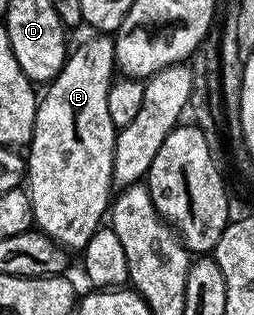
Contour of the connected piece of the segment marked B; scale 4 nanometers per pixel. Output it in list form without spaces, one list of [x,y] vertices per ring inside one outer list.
[[[109,35],[89,36],[93,37],[87,38],[78,49],[76,46],[66,57],[57,78],[48,82],[46,89],[49,90],[40,94],[33,137],[27,146],[27,192],[33,204],[33,224],[66,251],[84,250],[91,235],[102,224],[101,216],[104,213],[106,216],[110,208],[109,189],[114,188],[113,160],[119,131],[115,123],[111,123],[111,111],[107,111],[107,95],[117,69],[114,38]]]

